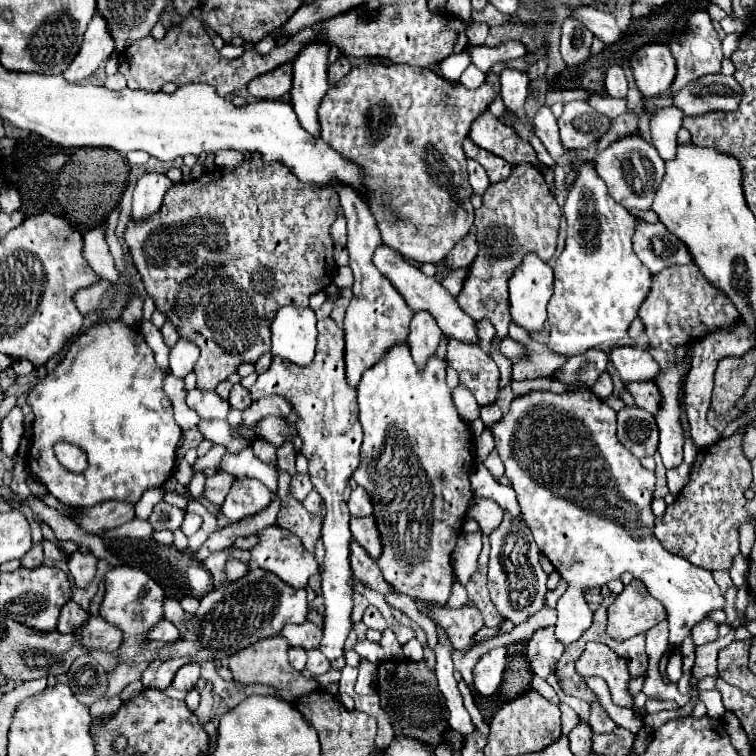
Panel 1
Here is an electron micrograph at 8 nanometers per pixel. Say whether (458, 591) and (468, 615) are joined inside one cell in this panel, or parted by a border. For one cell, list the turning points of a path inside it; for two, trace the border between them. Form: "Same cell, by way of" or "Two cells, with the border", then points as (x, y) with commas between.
Two cells, with the border (443, 605), (443, 607), (447, 609), (456, 609), (462, 608), (462, 606), (465, 606), (469, 603)

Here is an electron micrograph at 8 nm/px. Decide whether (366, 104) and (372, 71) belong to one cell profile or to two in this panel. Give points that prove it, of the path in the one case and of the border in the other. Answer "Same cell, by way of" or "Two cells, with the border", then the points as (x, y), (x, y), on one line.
Same cell, by way of (364, 103)

